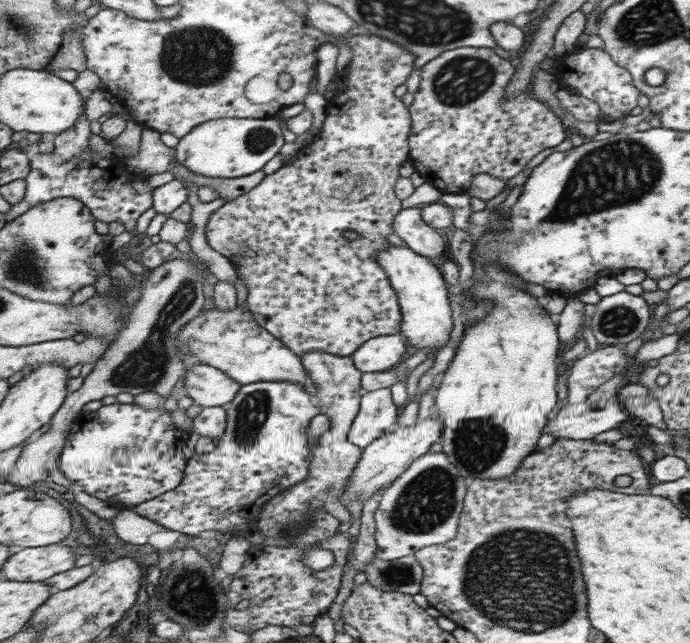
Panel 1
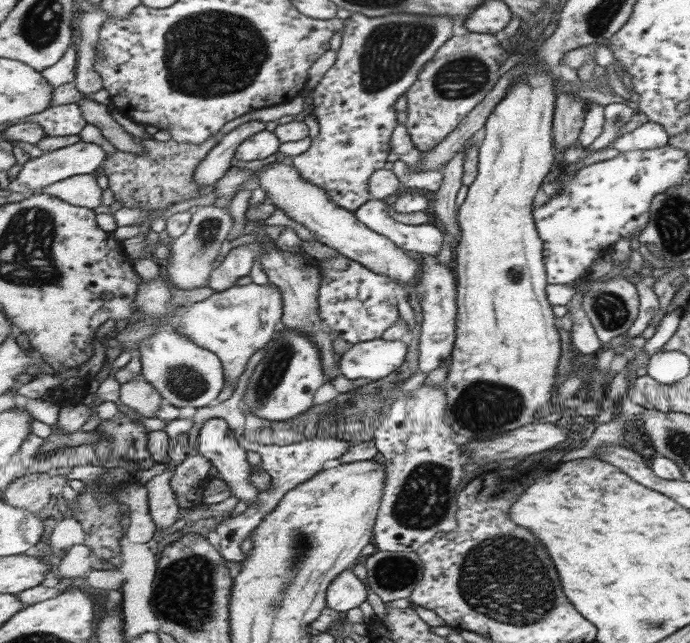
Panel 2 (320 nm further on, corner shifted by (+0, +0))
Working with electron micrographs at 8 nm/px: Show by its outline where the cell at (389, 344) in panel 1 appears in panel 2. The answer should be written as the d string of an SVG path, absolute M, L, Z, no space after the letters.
M373 339L347 347L339 361L342 375L350 380L384 379L395 372L407 356L407 340Z

